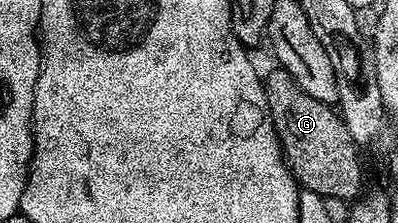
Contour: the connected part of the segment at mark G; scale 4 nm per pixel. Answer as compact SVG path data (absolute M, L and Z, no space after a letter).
M273 68L268 77L264 79L264 94L267 95L267 103L270 107L271 119L275 125L275 131L280 139L281 152L288 164L288 169L298 185L307 192L318 194L320 197L334 201L334 199L355 200L362 191L362 169L358 161L360 147L354 143L353 136L347 130L345 121L339 112L321 100L311 98L299 87L298 83L285 69Z

